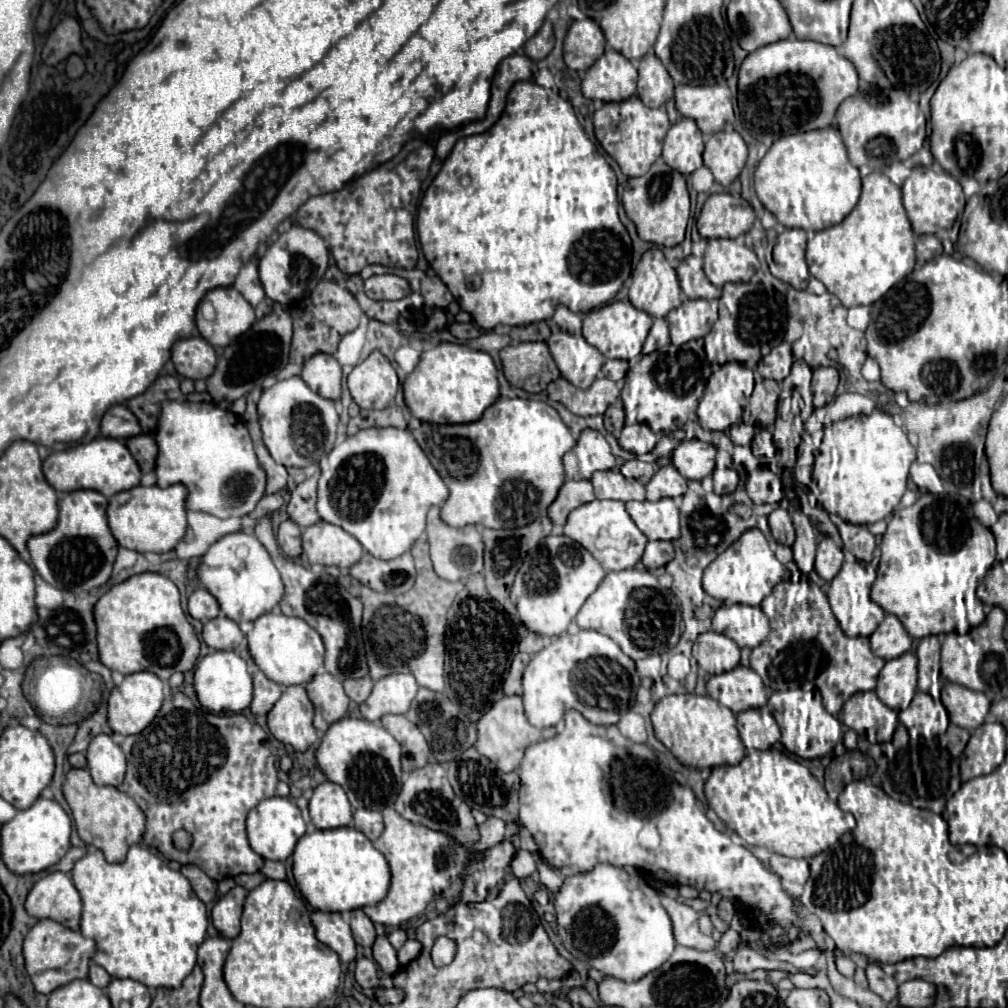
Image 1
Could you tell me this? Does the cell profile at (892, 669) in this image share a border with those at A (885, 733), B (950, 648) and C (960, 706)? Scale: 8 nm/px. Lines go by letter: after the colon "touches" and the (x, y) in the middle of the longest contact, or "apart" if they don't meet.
A: touches (885, 703)
B: apart
C: apart

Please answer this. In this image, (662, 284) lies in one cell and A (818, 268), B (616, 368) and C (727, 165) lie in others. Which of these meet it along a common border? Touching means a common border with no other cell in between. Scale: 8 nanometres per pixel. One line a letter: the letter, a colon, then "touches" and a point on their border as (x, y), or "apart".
A: apart
B: apart
C: apart

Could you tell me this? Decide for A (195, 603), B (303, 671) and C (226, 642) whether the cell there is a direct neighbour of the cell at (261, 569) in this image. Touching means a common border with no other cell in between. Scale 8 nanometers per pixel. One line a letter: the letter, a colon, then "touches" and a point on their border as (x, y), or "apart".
A: touches (213, 597)
B: touches (266, 613)
C: touches (233, 620)

